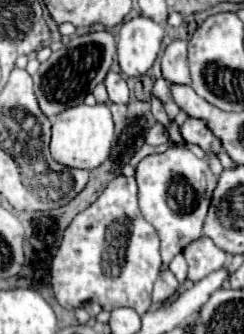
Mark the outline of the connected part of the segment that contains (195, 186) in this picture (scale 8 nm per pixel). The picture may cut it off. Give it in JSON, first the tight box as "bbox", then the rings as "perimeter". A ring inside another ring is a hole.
{"bbox":[136,144,218,270],"perimeter":[[[174,144],[166,152],[148,154],[146,158],[142,158],[136,166],[136,182],[140,212],[160,236],[160,270],[166,270],[176,254],[180,254],[190,242],[202,236],[202,222],[206,218],[212,190],[216,188],[218,178],[210,172],[206,160],[194,156],[194,152],[190,152],[188,148]]]}

